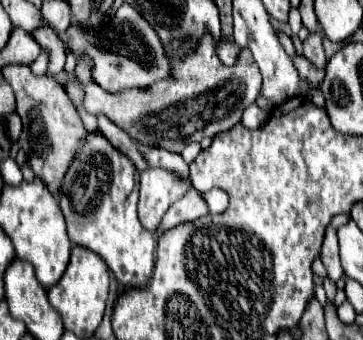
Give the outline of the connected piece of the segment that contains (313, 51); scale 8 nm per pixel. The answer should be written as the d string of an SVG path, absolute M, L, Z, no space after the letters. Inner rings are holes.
M316 30L316 32L310 32L308 38L302 42L304 46L304 56L308 60L312 60L318 68L324 68L326 66L326 58L324 58L324 48L322 48L322 32Z

